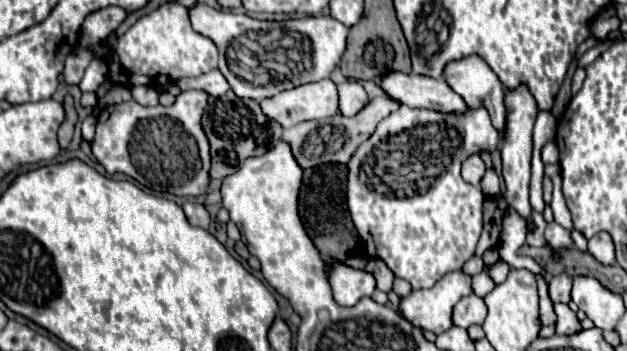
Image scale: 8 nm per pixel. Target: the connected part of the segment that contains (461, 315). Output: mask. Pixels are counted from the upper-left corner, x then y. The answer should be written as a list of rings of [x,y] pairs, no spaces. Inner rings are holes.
[[[470,294],[468,298],[462,298],[458,304],[456,304],[456,310],[454,310],[454,326],[460,326],[460,328],[468,328],[472,324],[482,324],[484,318],[488,314],[488,308],[484,304],[484,300],[476,294]]]

